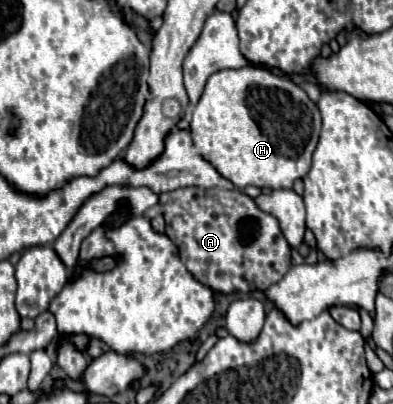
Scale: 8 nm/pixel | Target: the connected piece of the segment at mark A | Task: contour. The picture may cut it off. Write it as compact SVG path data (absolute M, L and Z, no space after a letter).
M182 187L160 193L166 235L176 245L192 277L218 293L264 291L290 269L290 245L280 233L276 217L264 213L252 197L240 191Z

